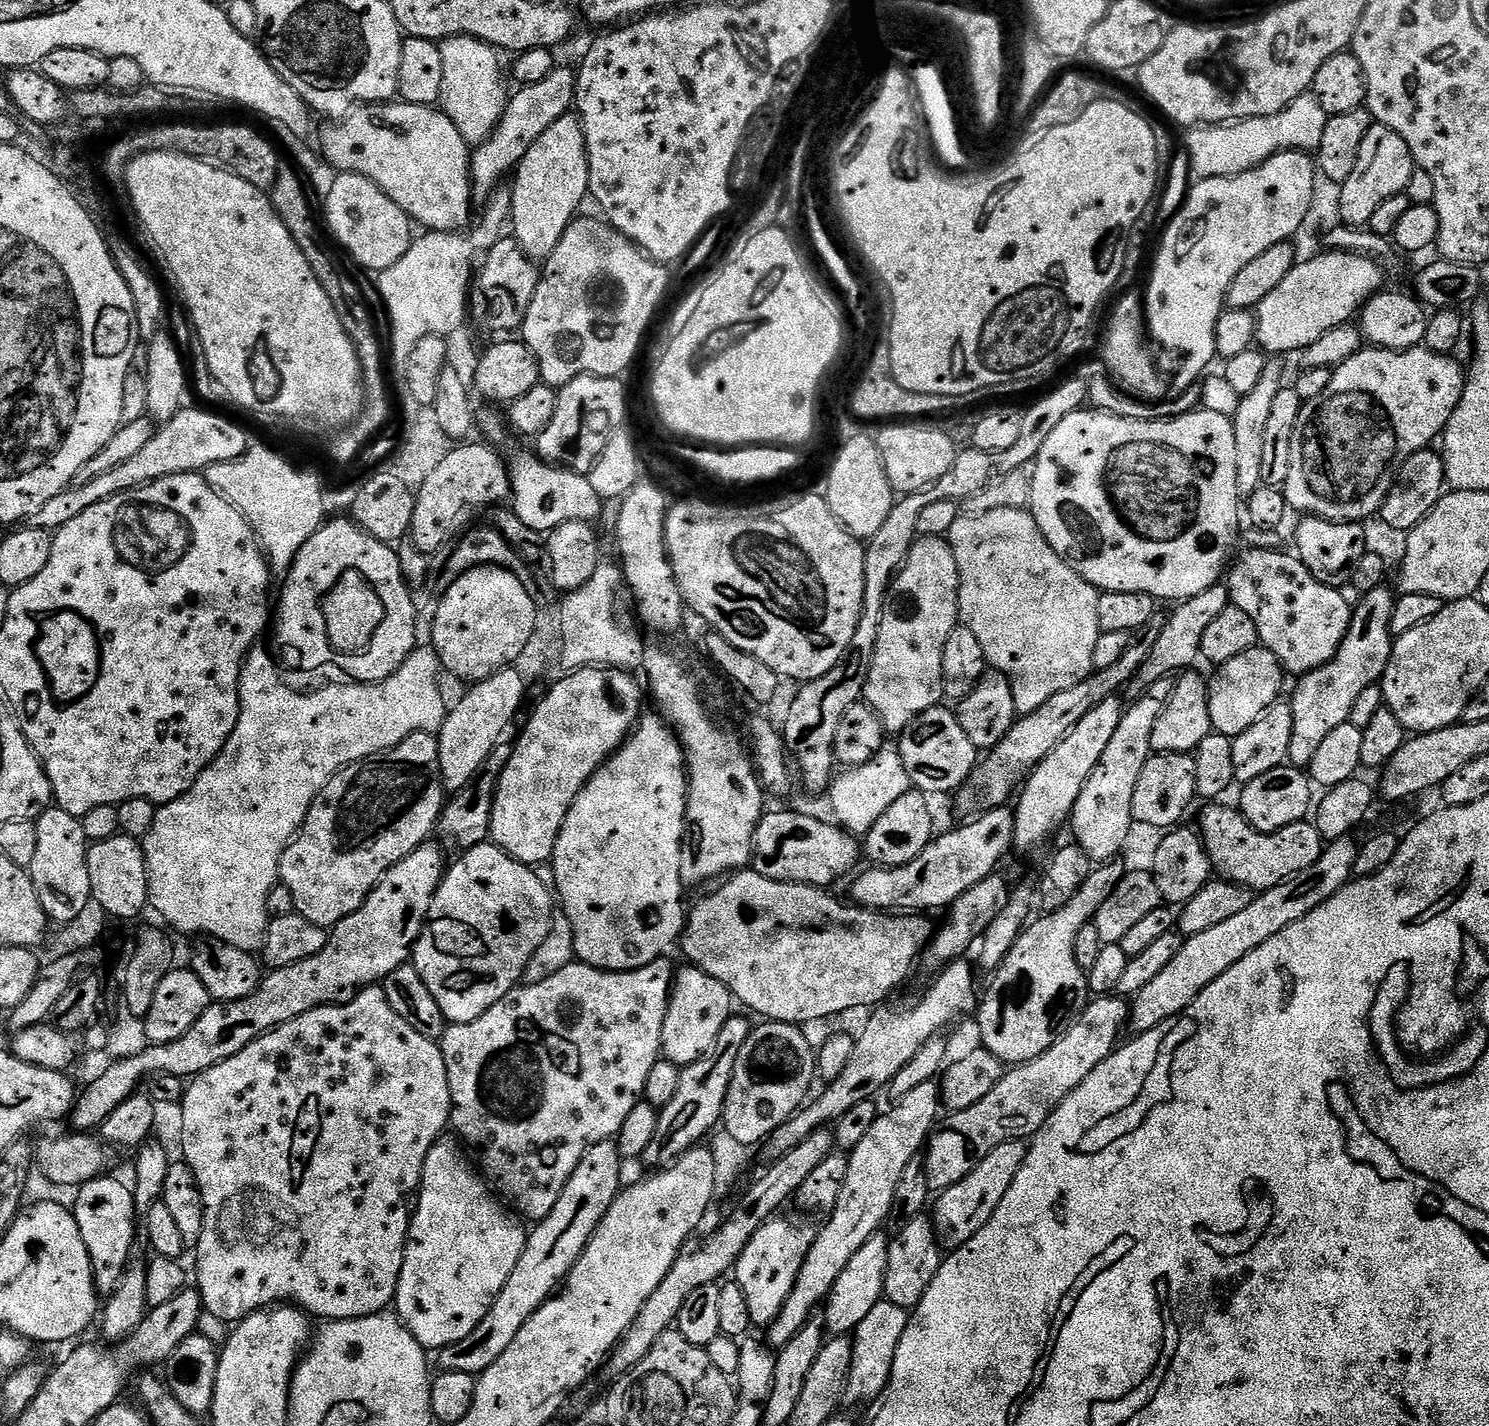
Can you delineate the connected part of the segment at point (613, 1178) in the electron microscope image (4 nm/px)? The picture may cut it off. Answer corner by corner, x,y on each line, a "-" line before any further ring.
615,1139
603,1140
586,1150
582,1162
578,1162
574,1174
566,1182
554,1210
533,1227
536,1228
533,1232
531,1229
522,1258
518,1258
518,1266
514,1266
514,1274
510,1274
502,1294
498,1294
486,1318
482,1318
476,1329
462,1338
462,1342
454,1342
439,1349
439,1367
443,1371
479,1374
494,1366
494,1362
498,1362
498,1358
506,1354
506,1346
510,1346
510,1342
518,1338
518,1330
526,1326
528,1319
568,1279
570,1270
586,1250
588,1240
602,1222
606,1210
610,1210
610,1206
620,1195
620,1164
622,1165
622,1157

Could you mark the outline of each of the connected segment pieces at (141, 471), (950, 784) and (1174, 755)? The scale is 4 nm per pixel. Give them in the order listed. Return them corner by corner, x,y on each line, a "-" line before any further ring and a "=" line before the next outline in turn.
185,406
178,414
174,414
174,418
170,418
170,422
157,427
154,438
150,438
150,443
139,454
103,474
98,474
98,478
90,478
90,482
69,486
50,498
50,502
46,502
46,506
42,506
38,514
31,516
31,527
49,530
61,528
66,526
66,522
78,518
78,514
90,510
90,506
98,506
98,502
114,498
114,494
141,488
143,484
174,474
203,473
204,469
214,466
214,462
237,460
249,447
250,439
234,421
227,420
224,416
215,416
212,412
203,412
200,408
=
937,706
926,710
926,714
918,714
918,718
914,718
914,722
910,722
910,726
898,736
902,766
906,766
906,774
910,774
913,789
925,794
955,793
968,781
978,763
978,749
974,742
966,738
966,730
962,730
955,711
944,707
=
1157,752
1149,756
1146,766
1142,766
1138,786
1134,786
1132,819
1137,825
1171,830
1183,821
1180,819
1187,814
1192,800
1196,799
1194,755
1187,752

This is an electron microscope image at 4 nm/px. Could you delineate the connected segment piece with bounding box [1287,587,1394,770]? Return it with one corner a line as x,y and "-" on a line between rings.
1387,587
1375,588
1372,592
1363,593
1360,601
1355,601
1352,609
1352,621
1346,630
1346,638
1338,646
1338,654
1326,662
1326,666
1318,666
1318,670
1307,672
1305,676
1295,681
1296,693
1290,697
1292,713
1294,714
1294,734
1290,734
1290,754
1287,763
1291,767
1301,770
1307,769
1308,763
1314,758
1318,746
1337,726
1348,723
1350,710
1354,710
1354,701
1366,690
1366,686
1380,684
1386,666
1390,662
1390,654
1394,637
1390,630
1390,618
1392,617
1393,593
1388,593

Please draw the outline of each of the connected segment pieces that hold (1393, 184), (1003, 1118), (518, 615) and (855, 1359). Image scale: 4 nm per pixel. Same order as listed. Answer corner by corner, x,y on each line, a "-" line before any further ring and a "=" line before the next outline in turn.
1373,123
1372,129
1362,138
1362,150
1358,150
1358,166
1354,166
1354,174
1339,185
1340,216
1345,225
1367,226
1370,218
1374,218
1374,210
1386,202
1386,198
1401,195
1410,182
1410,174
1414,161
1406,142
1394,130
=
1115,994
1093,999
1075,1026
1060,1036
1050,1050
1038,1058
1017,1064
1005,1071
1004,1080
982,1098
961,1112
947,1118
948,1125
937,1127
922,1152
924,1173
929,1189
943,1190
962,1182
995,1148
1007,1140
1024,1140
1035,1136
1046,1118
1121,1043
1120,1031
1130,1020
1130,1004
=
483,567
474,568
469,570
468,573
462,574
456,582
448,590
446,590
438,599
438,616
434,621
434,632
432,634
431,647
436,649
438,658
440,659
441,669
445,673
448,672
452,676
457,676
460,680
468,680
467,682
479,682
490,678
496,672
499,672
502,668
515,665
516,660
519,658
519,654
526,647
526,642
530,639
530,634
534,633
536,616
538,613
537,606
532,600
533,593
528,590
529,585
525,582
519,581
514,573
509,572
506,569
498,567
=
880,1300
866,1318
857,1326
852,1342
852,1369
848,1375
847,1399
868,1400
871,1396
879,1397
887,1389
888,1380
892,1377
894,1354
898,1350
898,1342
902,1342
902,1334
908,1325
909,1309
894,1306
888,1300

